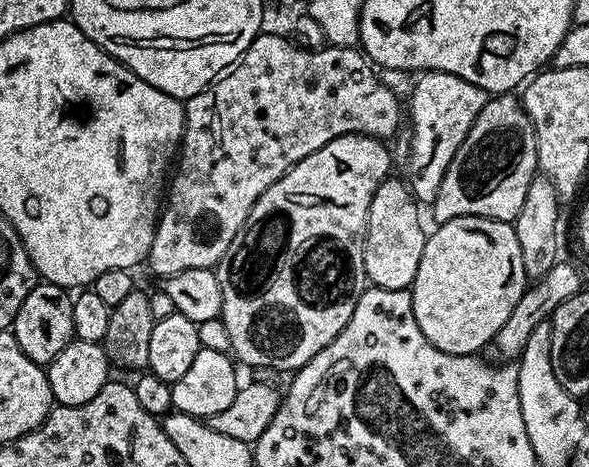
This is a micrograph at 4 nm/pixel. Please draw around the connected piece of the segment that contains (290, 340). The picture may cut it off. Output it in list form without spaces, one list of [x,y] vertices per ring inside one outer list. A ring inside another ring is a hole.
[[[344,134],[338,138],[332,138],[330,142],[323,144],[323,148],[319,148],[315,152],[311,152],[311,156],[299,160],[299,164],[295,164],[284,176],[275,180],[275,184],[271,184],[267,188],[267,192],[263,192],[263,196],[259,196],[259,200],[255,200],[255,208],[251,208],[241,232],[235,236],[235,240],[231,240],[231,248],[227,248],[227,252],[215,267],[219,288],[223,292],[220,319],[226,325],[227,334],[230,337],[232,357],[242,367],[244,367],[243,365],[266,366],[269,370],[296,372],[301,369],[303,364],[310,362],[319,351],[327,348],[327,344],[331,344],[331,340],[335,340],[335,336],[339,336],[339,332],[343,332],[347,320],[351,320],[351,312],[355,312],[355,304],[359,304],[359,296],[367,288],[365,229],[371,208],[371,196],[375,192],[375,188],[379,188],[379,184],[391,174],[391,170],[389,170],[391,150],[390,147],[388,150],[385,146],[388,145],[382,139],[372,138],[366,134]]]

